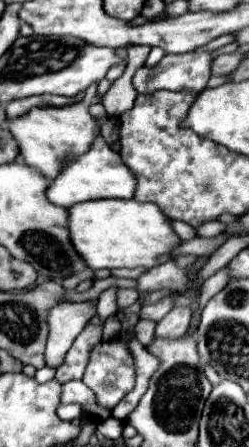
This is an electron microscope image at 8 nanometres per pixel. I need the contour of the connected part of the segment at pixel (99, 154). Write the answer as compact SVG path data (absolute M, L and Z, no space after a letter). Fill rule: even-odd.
M98 132L98 140L94 140L88 152L84 152L82 156L66 156L62 164L62 172L58 174L58 178L54 178L48 184L46 196L52 204L64 206L64 208L74 206L78 202L86 202L86 200L98 200L98 198L126 198L128 200L134 196L134 176L122 162L120 154L114 152L102 138L102 134Z

